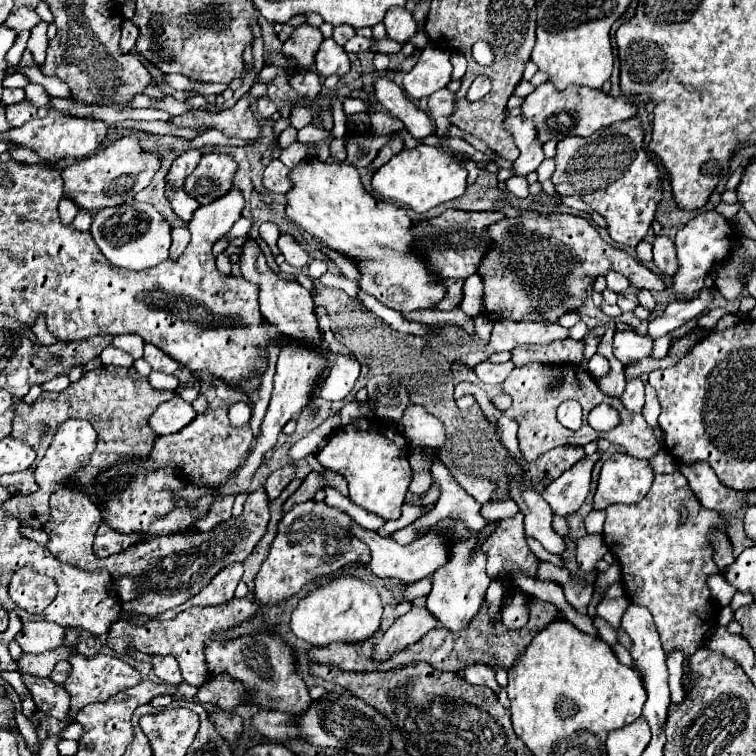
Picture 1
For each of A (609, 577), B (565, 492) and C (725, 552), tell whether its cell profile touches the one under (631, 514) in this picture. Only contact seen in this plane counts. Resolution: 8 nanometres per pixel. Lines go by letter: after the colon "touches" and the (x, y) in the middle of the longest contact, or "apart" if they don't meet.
A: touches (620, 570)
B: apart
C: touches (712, 546)

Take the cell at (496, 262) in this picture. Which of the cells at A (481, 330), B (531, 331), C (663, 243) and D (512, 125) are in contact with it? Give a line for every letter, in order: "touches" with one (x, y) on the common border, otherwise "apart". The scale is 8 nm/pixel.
A: touches (487, 317)
B: touches (526, 320)
C: touches (658, 274)
D: apart

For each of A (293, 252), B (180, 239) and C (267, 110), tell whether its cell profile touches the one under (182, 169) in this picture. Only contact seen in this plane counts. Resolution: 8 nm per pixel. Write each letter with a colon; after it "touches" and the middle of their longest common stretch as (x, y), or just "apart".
A: apart
B: apart
C: apart

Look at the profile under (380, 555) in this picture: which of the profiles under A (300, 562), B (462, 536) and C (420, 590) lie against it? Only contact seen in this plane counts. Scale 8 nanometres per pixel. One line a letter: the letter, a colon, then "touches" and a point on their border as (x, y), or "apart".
A: touches (360, 540)
B: touches (450, 548)
C: touches (418, 580)

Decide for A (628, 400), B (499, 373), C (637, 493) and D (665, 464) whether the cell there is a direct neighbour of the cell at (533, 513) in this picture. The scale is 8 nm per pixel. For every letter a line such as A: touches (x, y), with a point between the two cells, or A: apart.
A: apart
B: apart
C: apart
D: apart

